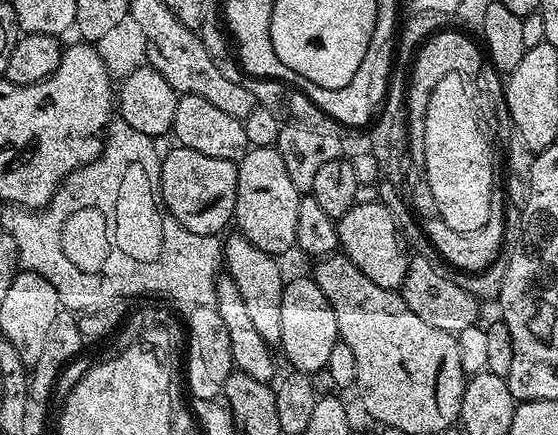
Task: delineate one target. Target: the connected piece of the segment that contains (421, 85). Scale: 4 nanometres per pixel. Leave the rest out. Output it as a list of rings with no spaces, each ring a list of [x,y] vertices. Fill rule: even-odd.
[[[441,29],[431,35],[415,53],[408,75],[406,113],[408,116],[408,156],[416,157],[417,165],[423,165],[420,162],[420,153],[425,151],[425,117],[430,95],[433,94],[434,87],[442,77],[456,73],[456,65],[460,65],[460,61],[476,61],[476,68],[480,71],[484,67],[484,57],[479,44],[477,42],[475,44],[468,36],[458,31],[447,31],[447,29]]]

